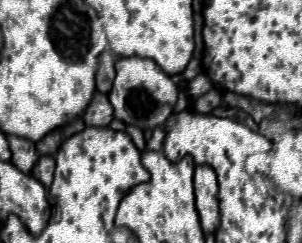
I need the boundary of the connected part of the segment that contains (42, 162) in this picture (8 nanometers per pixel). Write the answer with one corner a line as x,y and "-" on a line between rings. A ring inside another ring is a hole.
40,156
30,174
34,178
38,178
38,182
42,182
46,188
50,188
50,182
54,178
54,158
52,156

